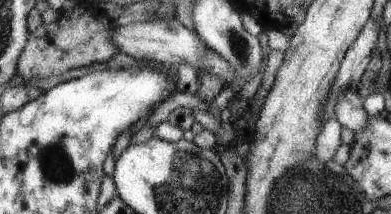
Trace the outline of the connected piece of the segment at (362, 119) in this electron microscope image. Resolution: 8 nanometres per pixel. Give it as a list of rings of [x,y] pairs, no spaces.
[[[350,87],[345,95],[338,97],[335,116],[338,117],[342,126],[351,129],[356,134],[366,126],[370,115],[358,90]]]

